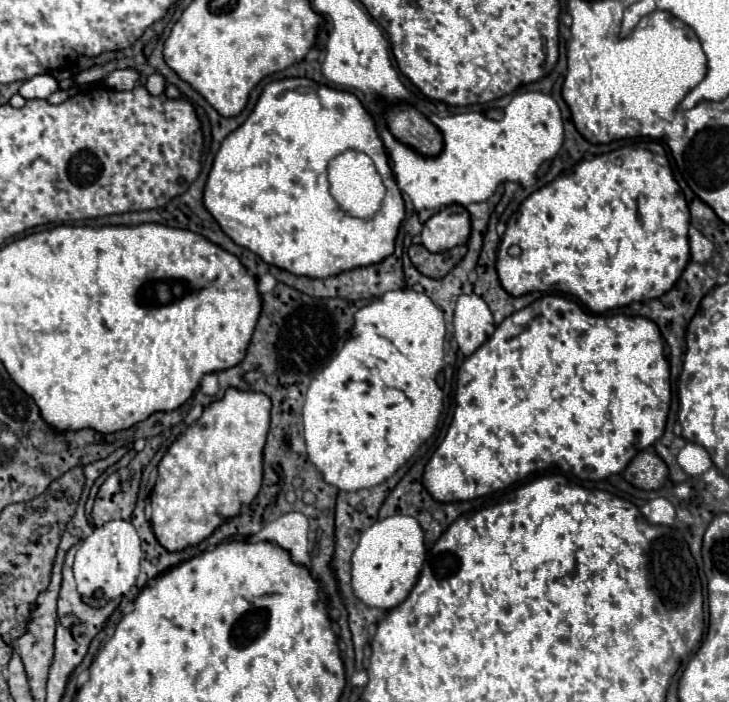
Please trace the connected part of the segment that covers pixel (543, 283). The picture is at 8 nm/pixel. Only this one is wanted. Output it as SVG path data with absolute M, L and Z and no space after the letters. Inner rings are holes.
M641 141L637 145L629 145L627 147L627 155L623 155L621 151L611 151L611 153L593 157L589 161L581 161L573 169L563 171L557 179L553 179L545 187L541 187L535 193L531 193L519 205L519 209L509 217L507 229L505 229L505 237L503 237L503 243L501 243L501 247L519 245L521 247L521 255L519 257L511 257L507 253L507 249L499 249L497 251L495 269L497 269L497 275L499 275L499 281L501 281L503 289L509 295L513 295L513 297L521 297L521 295L527 295L527 293L533 293L533 291L543 291L543 293L561 291L561 293L579 297L593 313L605 313L609 309L623 307L623 305L629 305L633 301L657 299L657 297L661 297L663 293L667 293L673 287L673 283L679 279L679 275L683 273L685 265L689 263L689 237L687 237L687 229L689 229L689 209L687 209L685 197L683 197L677 181L673 179L673 173L671 173L665 149L657 141Z

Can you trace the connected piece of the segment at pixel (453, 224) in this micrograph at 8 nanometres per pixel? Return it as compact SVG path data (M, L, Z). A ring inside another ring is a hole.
M449 205L429 217L423 225L421 243L431 253L447 251L469 237L469 213L463 205Z

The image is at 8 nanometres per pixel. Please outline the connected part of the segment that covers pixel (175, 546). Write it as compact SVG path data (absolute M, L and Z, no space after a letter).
M227 389L225 397L205 407L201 419L195 421L163 455L157 467L157 479L153 487L153 515L151 525L157 541L167 551L183 551L189 545L199 545L207 539L225 519L237 517L245 505L249 505L263 479L263 445L269 431L271 401L265 393Z

